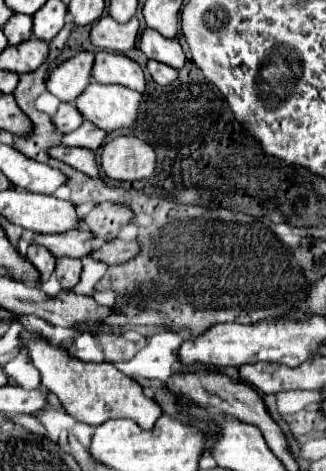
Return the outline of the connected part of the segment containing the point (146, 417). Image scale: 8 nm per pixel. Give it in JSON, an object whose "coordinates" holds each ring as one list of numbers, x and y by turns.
{"coordinates":[[22,329,20,335,26,341,32,363,42,375,42,385,58,395,66,413,72,415,76,421,86,425,100,425,108,419,126,417,136,421,142,429,152,429,156,419,162,415,162,409,158,407,158,403,148,399,142,393,142,387,136,381,132,381,128,375,120,373,114,365,82,363,78,359,72,359,66,349,40,341,40,335,28,329]]}

